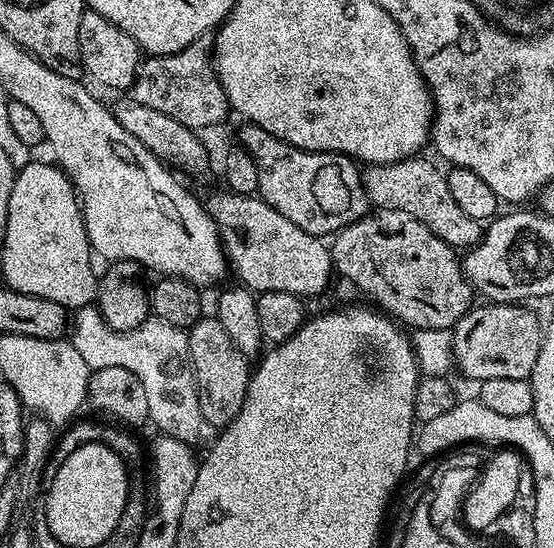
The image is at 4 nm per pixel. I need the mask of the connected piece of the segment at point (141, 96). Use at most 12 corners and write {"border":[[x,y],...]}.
{"border":[[214,36],[146,58],[131,88],[194,129],[230,114]]}

